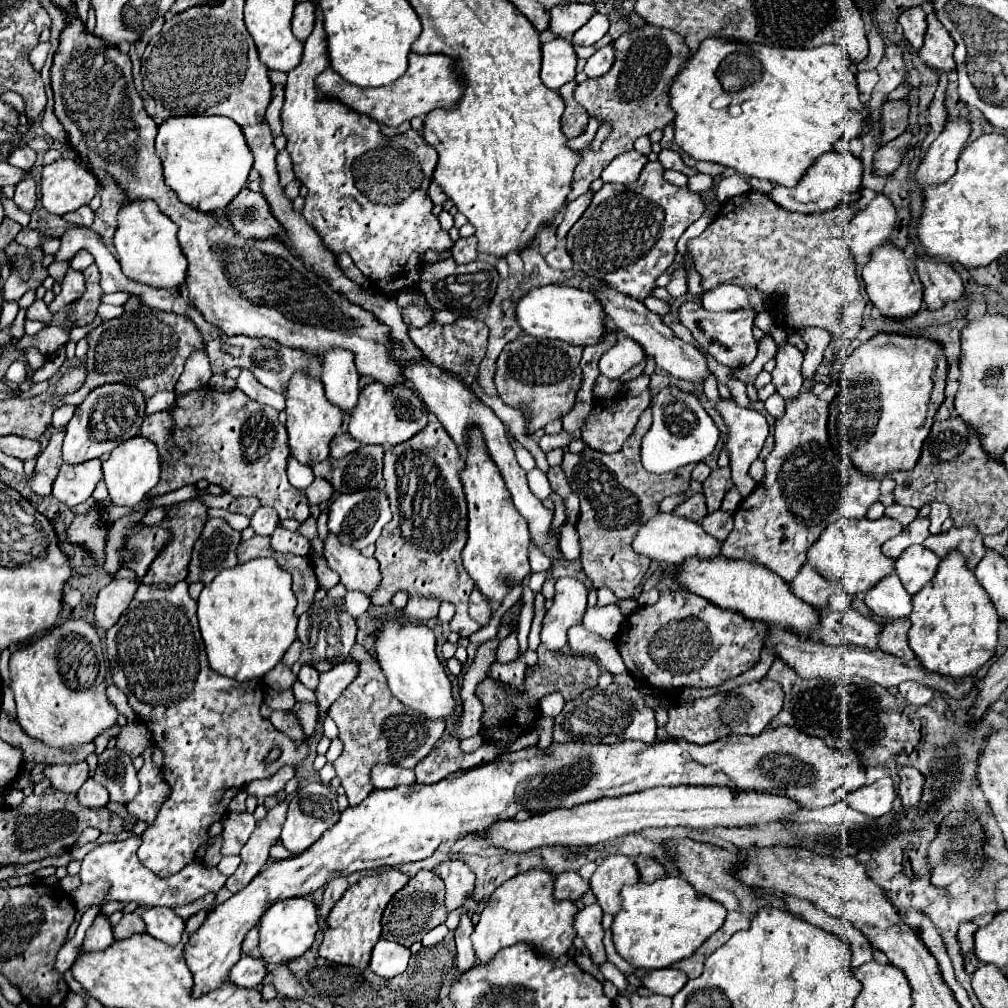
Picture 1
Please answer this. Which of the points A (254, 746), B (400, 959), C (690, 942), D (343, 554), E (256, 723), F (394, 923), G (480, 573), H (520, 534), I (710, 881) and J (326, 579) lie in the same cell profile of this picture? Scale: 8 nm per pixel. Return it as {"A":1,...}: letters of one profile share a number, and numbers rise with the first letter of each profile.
{"A":1,"B":2,"C":3,"D":4,"E":1,"F":5,"G":6,"H":6,"I":7,"J":8}

